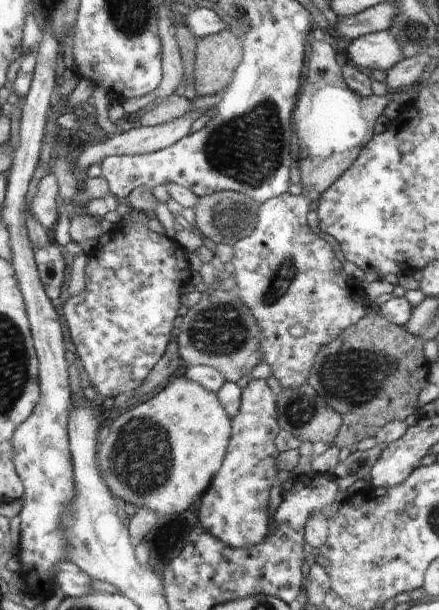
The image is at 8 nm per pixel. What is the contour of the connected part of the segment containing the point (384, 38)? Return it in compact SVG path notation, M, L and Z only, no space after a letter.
M388 30L362 35L347 49L348 62L387 73L406 59L399 39Z

